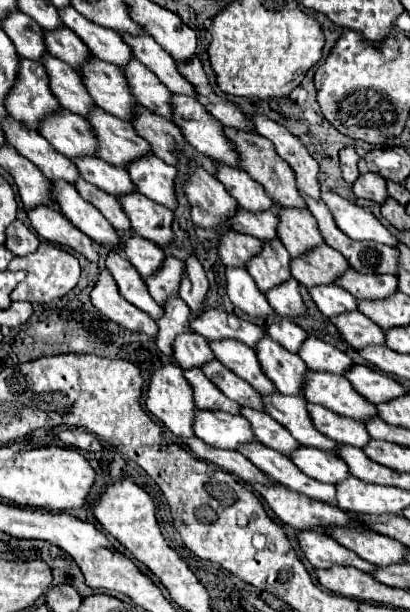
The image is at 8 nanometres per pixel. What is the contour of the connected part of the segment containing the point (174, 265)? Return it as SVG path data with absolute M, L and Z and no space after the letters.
M167 256L161 268L145 278L147 290L153 296L153 300L163 306L169 300L169 296L177 294L181 274L183 274L183 262L177 260L175 256Z

